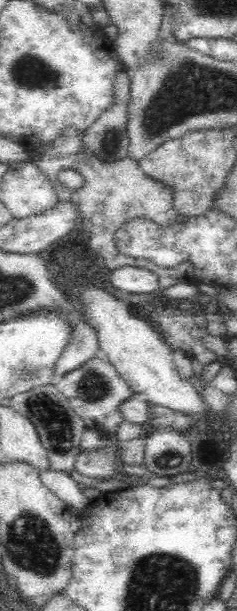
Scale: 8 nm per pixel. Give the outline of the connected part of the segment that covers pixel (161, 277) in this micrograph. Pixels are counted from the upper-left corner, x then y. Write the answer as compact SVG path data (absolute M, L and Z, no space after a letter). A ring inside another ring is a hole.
M67 127L65 133L61 133L49 145L35 143L35 145L29 145L27 149L29 149L31 161L35 165L39 165L43 175L47 175L47 179L53 185L53 189L57 191L61 203L71 205L71 209L75 211L77 229L79 229L79 233L85 235L89 249L95 251L101 259L105 259L105 265L109 269L117 269L123 265L135 265L135 267L149 269L153 275L157 275L159 291L171 289L171 285L177 285L177 283L185 281L187 277L193 277L195 269L189 263L163 267L163 265L157 265L147 259L131 259L131 257L121 255L117 251L115 233L117 233L119 225L123 221L127 221L129 217L147 215L161 225L173 225L179 217L179 211L175 209L175 201L177 201L179 191L175 191L175 187L169 187L163 181L155 181L153 177L145 175L139 161L131 159L129 155L119 157L119 161L107 161L105 157L95 155L95 151L91 151L91 147L87 147L87 141L89 141L87 131L83 131L83 127ZM61 169L77 169L85 177L87 183L79 191L65 189L57 179L57 173Z

